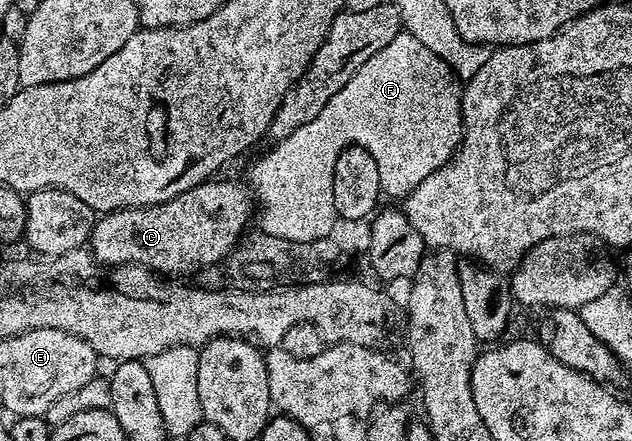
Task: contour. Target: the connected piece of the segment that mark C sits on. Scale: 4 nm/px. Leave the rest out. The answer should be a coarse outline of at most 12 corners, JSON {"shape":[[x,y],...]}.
{"shape":[[248,184],[98,216],[94,261],[170,279],[221,261],[250,228]]}

